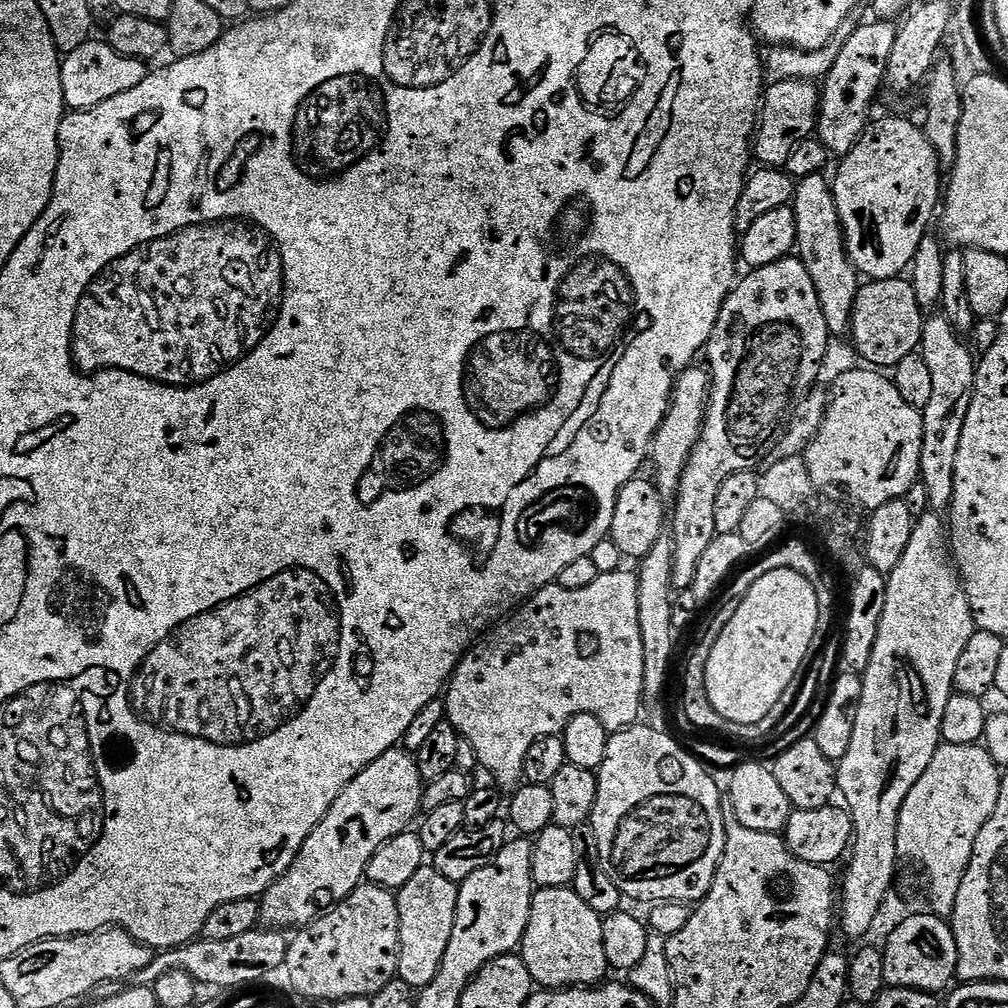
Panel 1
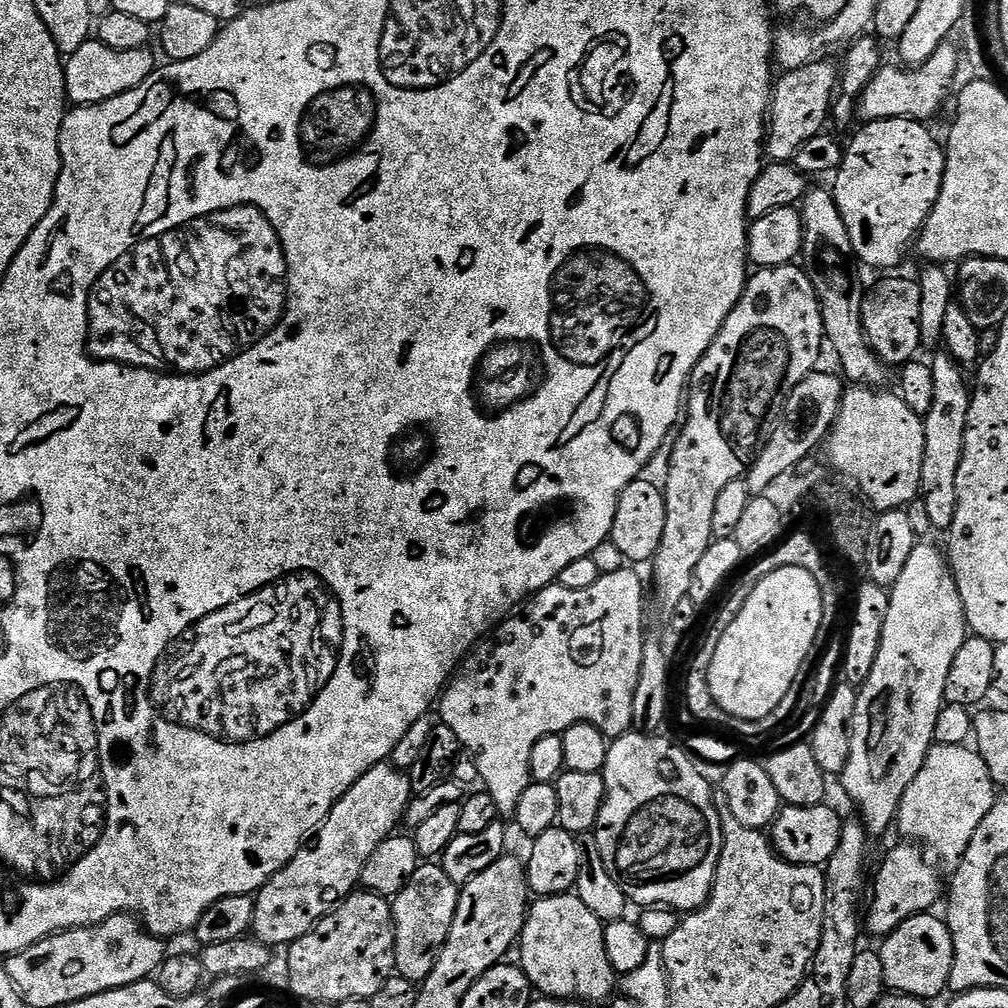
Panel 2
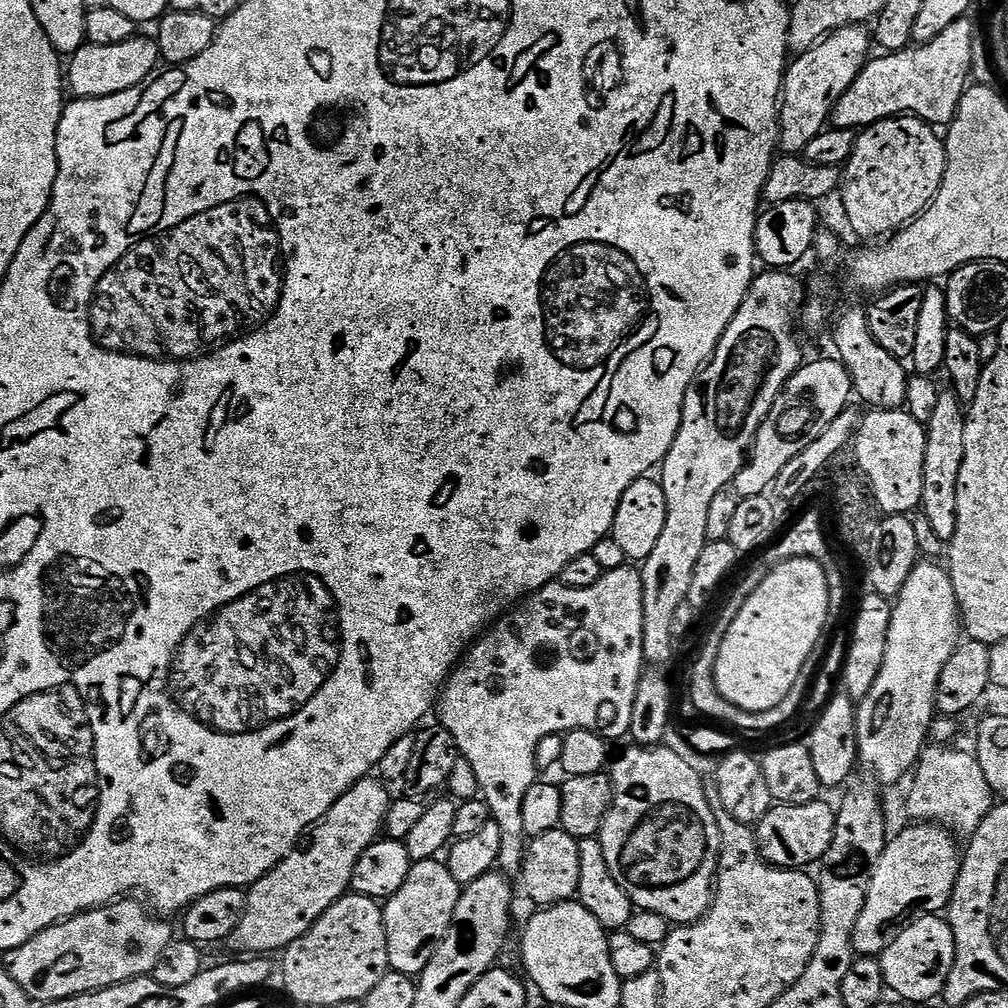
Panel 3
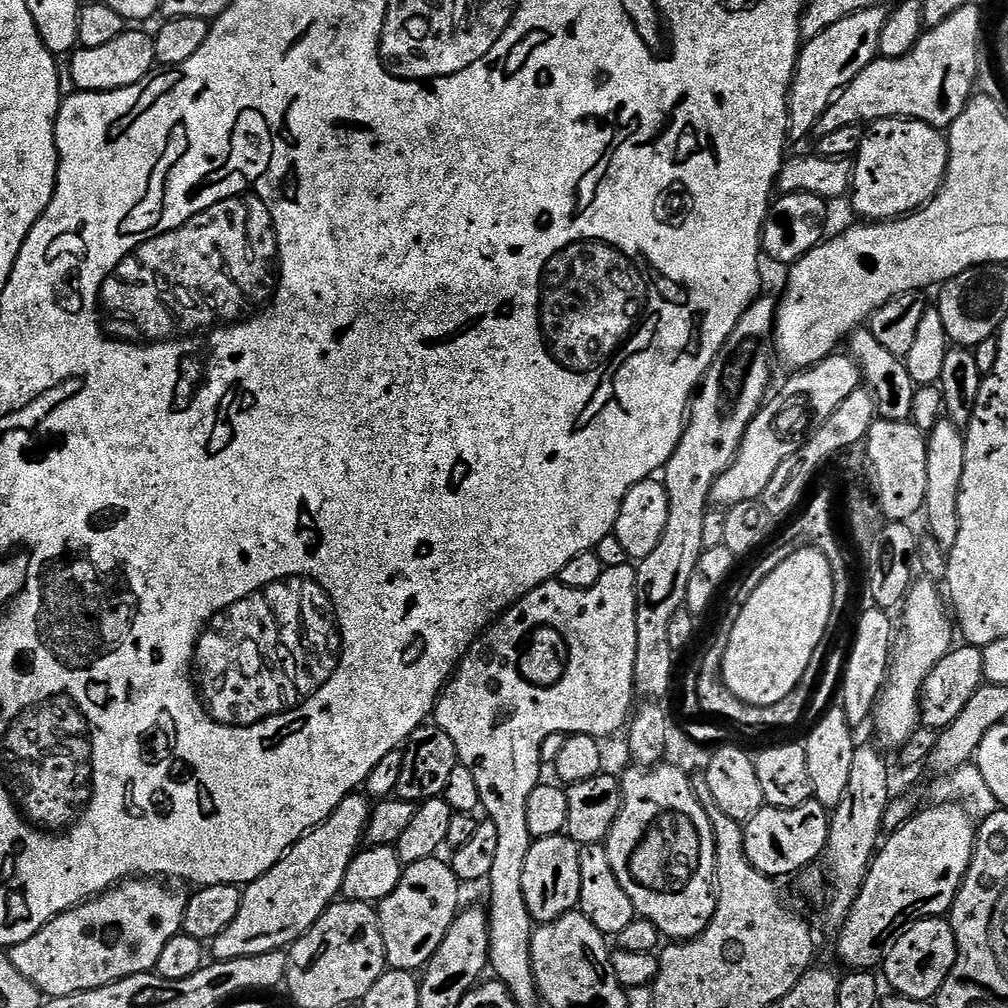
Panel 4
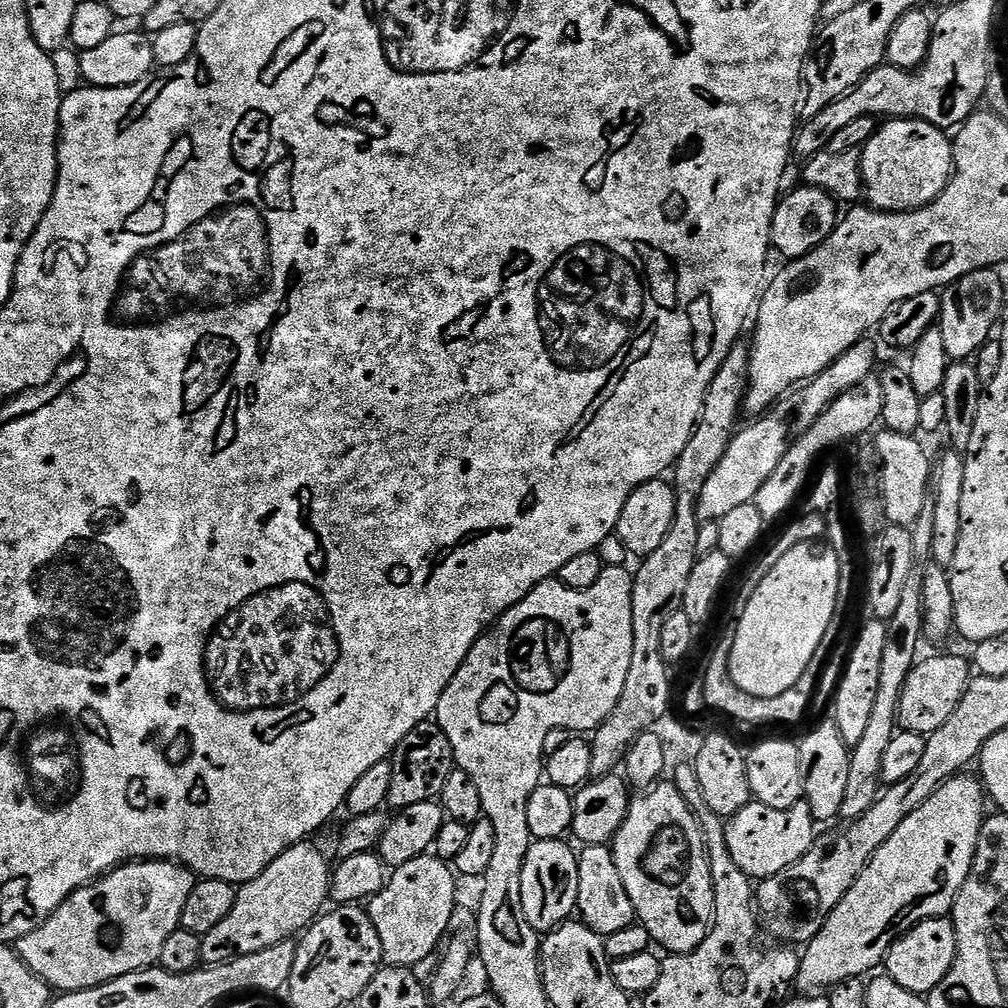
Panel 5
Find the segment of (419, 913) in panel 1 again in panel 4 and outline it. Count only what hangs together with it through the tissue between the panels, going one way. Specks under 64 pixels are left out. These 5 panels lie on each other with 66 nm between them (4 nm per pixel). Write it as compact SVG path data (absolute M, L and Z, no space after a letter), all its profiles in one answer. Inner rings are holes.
M440 858L405 867L398 886L394 886L394 894L378 905L384 959L389 969L415 973L427 965L438 946L442 946L442 938L446 938L446 930L455 922L457 912L461 911L460 888L461 881L452 872L451 863L444 861L443 864Z

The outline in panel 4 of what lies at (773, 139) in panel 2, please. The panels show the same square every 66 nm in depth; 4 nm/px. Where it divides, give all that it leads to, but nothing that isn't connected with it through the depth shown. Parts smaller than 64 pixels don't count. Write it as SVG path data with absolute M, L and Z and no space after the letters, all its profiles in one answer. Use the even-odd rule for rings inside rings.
M883 6L858 10L842 18L842 22L834 22L834 26L822 30L822 34L801 47L800 59L796 62L796 74L792 78L792 94L788 97L788 131L793 141L804 140L808 135L811 137L818 118L822 118L833 97L850 82L854 82L854 78L858 78L858 74L862 74L862 70L866 70L866 66L870 66L870 62L880 56L880 35L882 26L886 26L888 21L888 13L889 9Z

